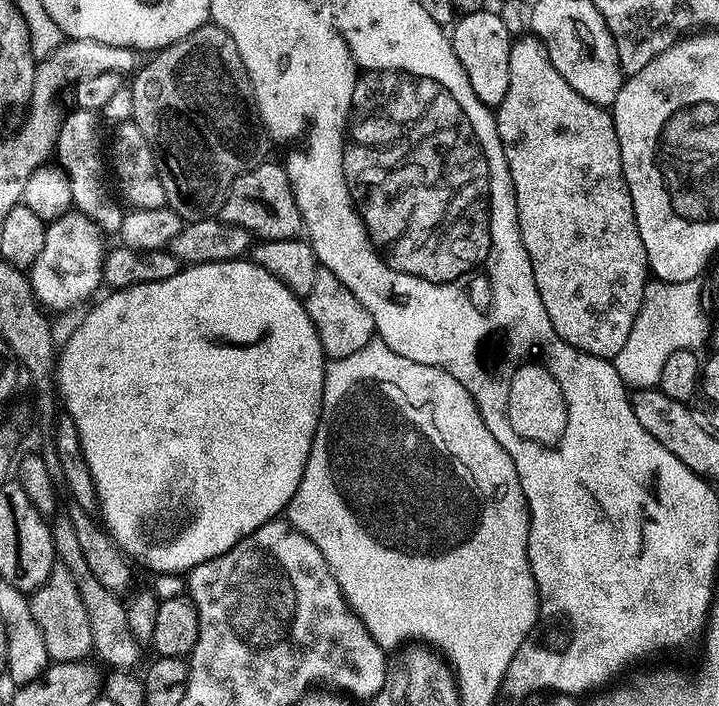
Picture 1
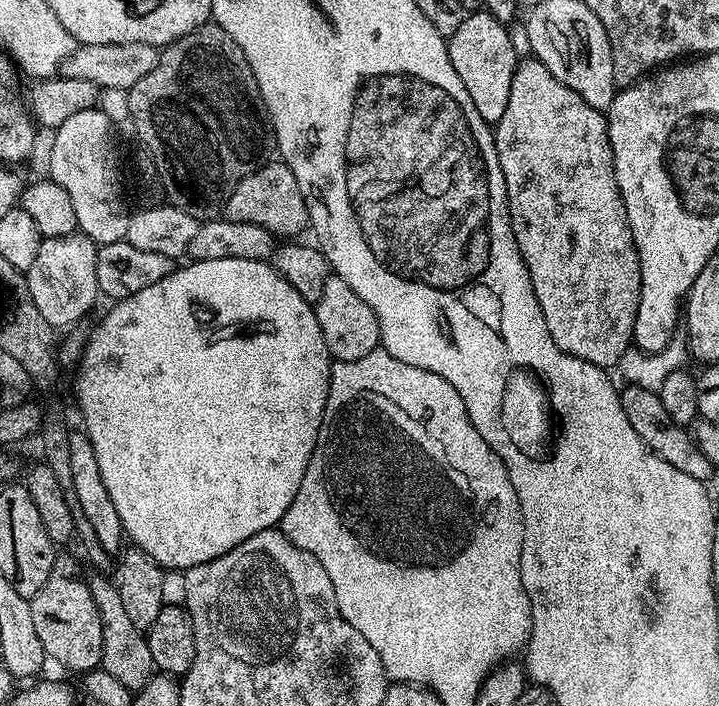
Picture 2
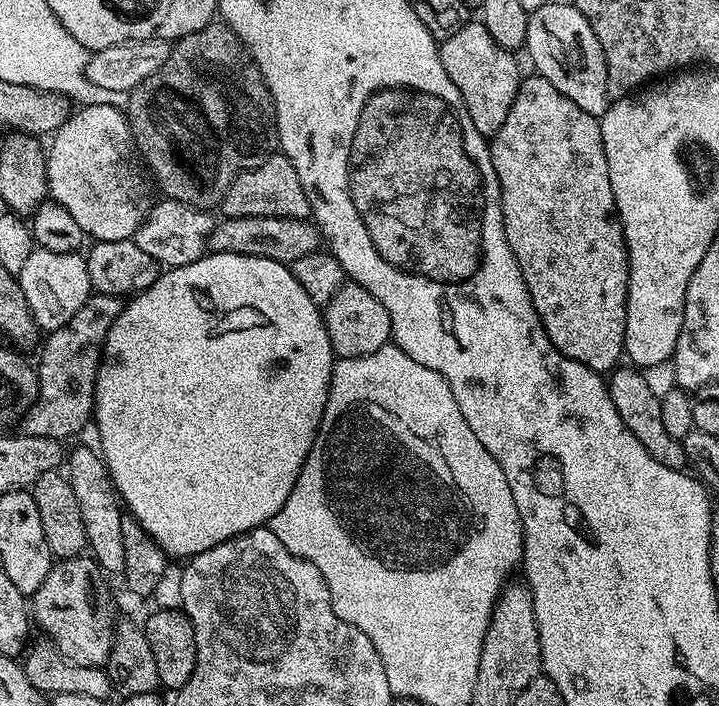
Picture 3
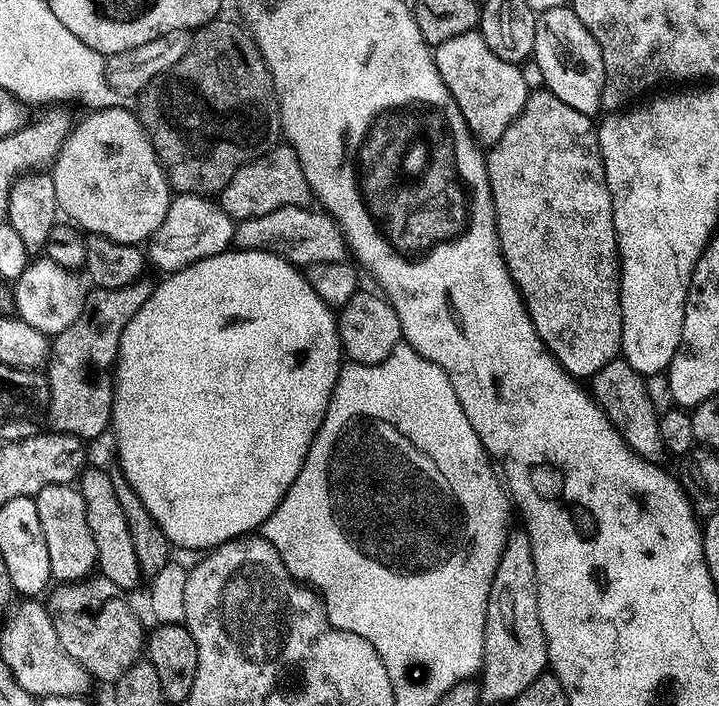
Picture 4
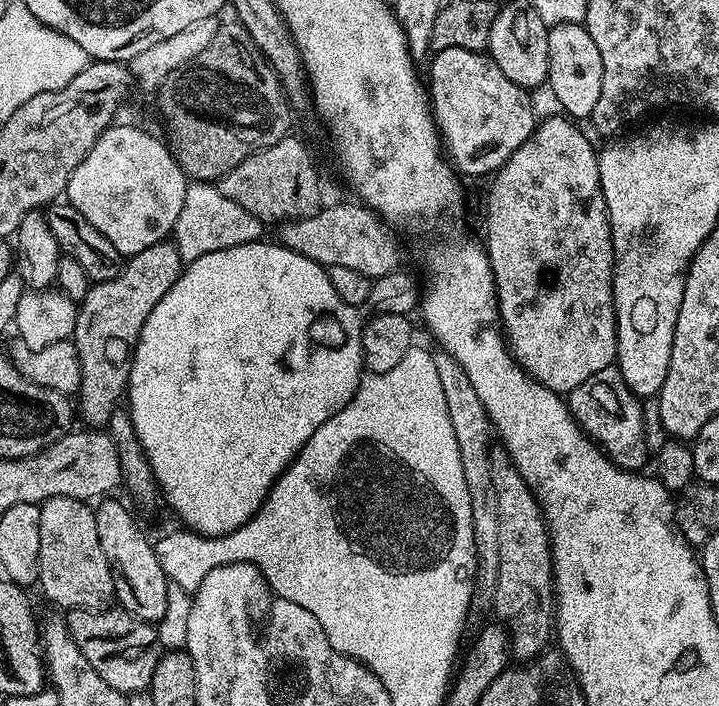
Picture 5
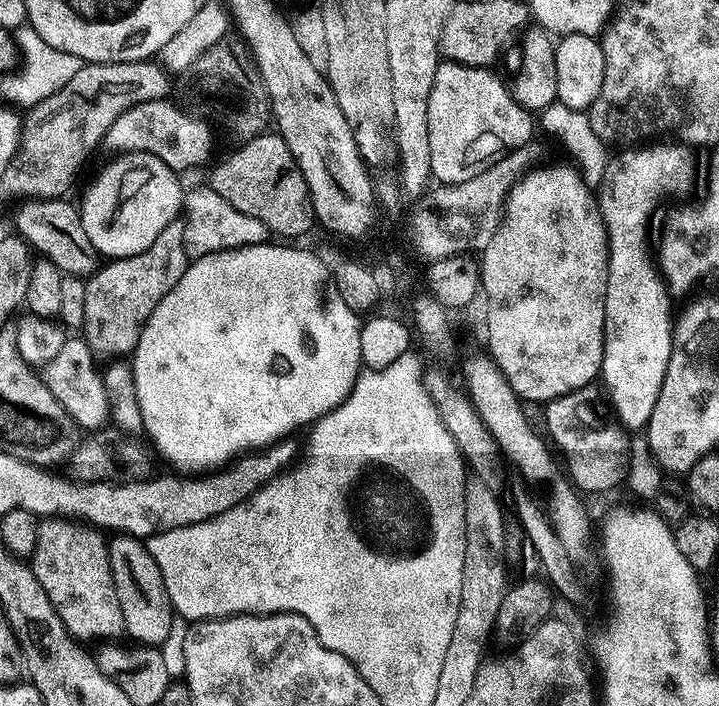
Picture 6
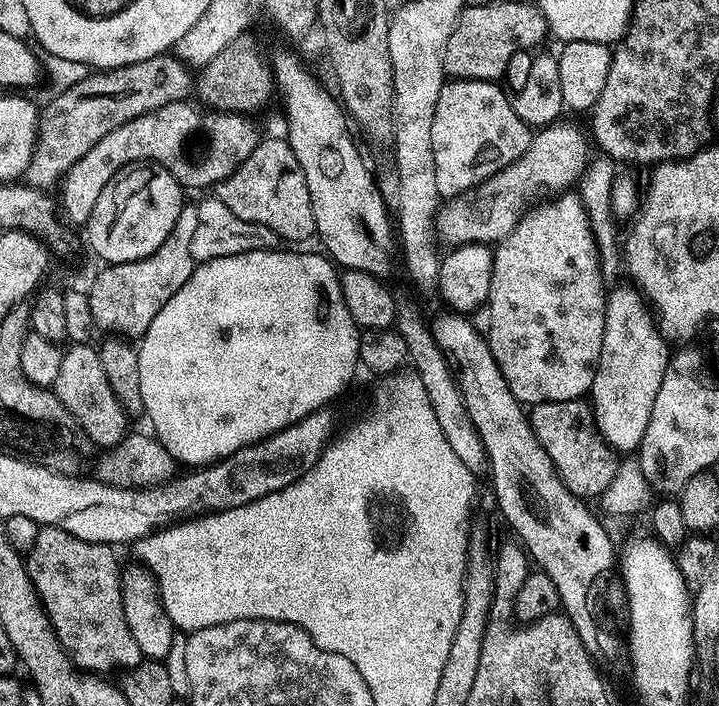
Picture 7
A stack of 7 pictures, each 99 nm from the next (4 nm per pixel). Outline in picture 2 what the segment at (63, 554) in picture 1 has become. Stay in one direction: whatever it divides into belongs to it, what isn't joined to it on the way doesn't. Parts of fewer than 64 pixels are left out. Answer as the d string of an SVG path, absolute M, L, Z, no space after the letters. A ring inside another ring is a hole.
M85 567L83 578L90 588L90 598L94 598L94 606L98 608L98 618L102 618L102 658L100 659L103 671L114 674L122 686L139 690L146 686L146 682L154 674L154 665L151 660L150 646L147 635L129 616L122 603L122 594L118 594L115 583L104 577L105 573L99 568Z

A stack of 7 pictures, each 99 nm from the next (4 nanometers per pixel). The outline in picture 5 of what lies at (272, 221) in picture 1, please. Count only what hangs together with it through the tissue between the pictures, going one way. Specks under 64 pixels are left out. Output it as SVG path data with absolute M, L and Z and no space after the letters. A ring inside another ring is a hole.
M295 134L283 136L274 146L255 152L246 162L238 162L218 181L226 198L238 202L262 221L287 222L313 216L320 211L320 176L316 173L316 160L312 152Z

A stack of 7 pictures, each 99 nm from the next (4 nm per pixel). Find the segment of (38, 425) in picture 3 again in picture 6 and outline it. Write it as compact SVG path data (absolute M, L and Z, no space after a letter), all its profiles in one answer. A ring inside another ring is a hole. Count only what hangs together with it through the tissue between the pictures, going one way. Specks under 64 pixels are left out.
M177 218L174 222L170 222L170 226L166 226L166 230L162 230L162 234L158 234L153 244L146 246L146 250L142 250L142 254L134 254L121 260L109 259L107 263L97 268L95 274L87 277L86 318L82 329L82 339L92 347L93 353L105 352L106 355L112 356L108 358L131 357L136 351L138 338L150 314L154 314L154 306L158 306L158 302L162 302L162 298L166 298L166 294L170 294L170 290L178 286L178 278L186 274L189 263L184 245L184 222L183 219Z

